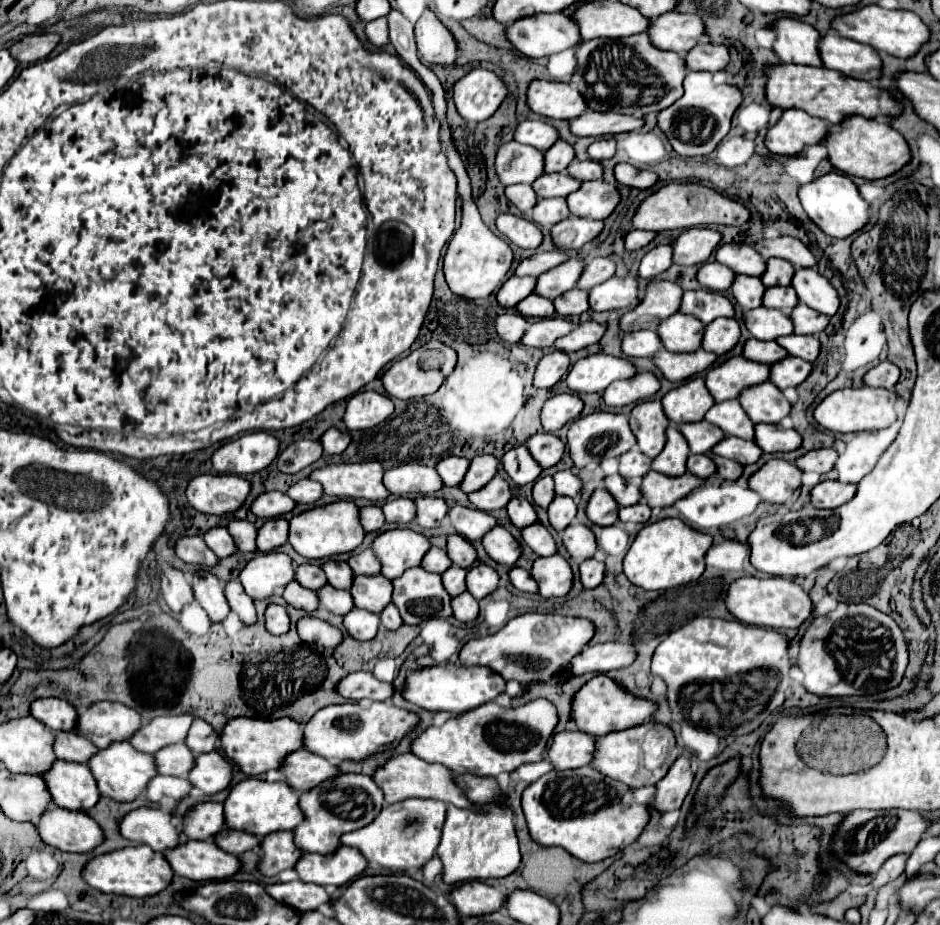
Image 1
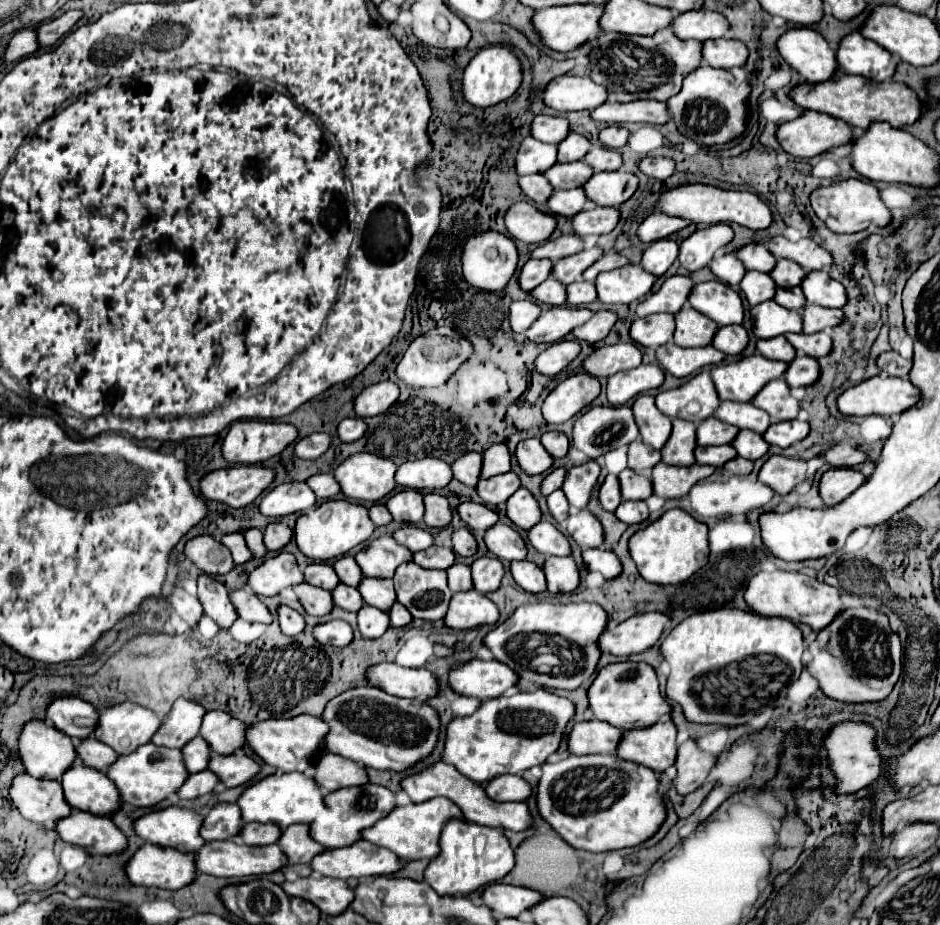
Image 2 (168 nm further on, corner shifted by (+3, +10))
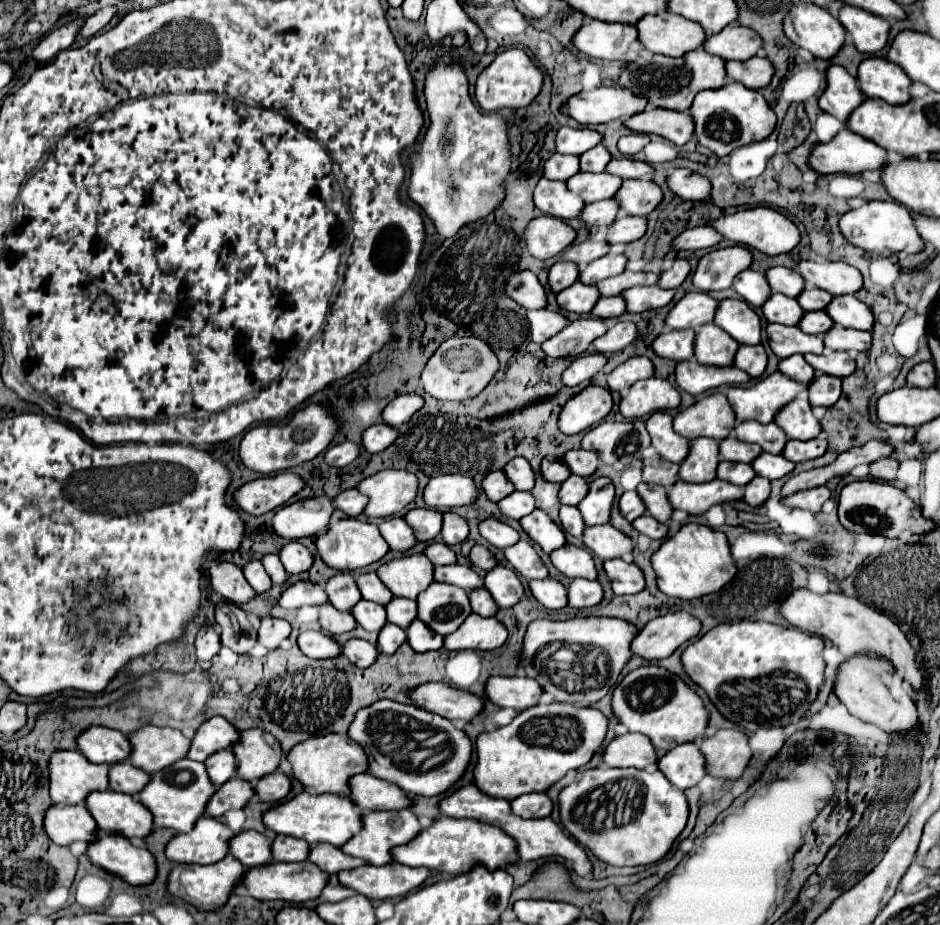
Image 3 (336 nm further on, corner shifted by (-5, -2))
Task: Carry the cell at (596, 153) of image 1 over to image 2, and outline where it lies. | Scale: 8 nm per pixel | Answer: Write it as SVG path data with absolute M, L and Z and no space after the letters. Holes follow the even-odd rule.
M608 126L600 132L600 142L606 146L606 148L622 148L626 142L628 142L628 128L626 126Z

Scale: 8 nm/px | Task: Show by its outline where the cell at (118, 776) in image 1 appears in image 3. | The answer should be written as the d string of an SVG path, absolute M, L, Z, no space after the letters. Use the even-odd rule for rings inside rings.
M178 760L176 764L164 768L162 772L154 772L150 776L150 782L146 784L144 790L136 792L132 798L138 800L140 804L144 804L154 818L154 826L164 826L164 828L172 828L176 832L188 832L194 822L204 814L206 802L210 800L212 792L216 792L216 788L212 786L208 774L206 774L206 766L202 762L194 762L194 760Z

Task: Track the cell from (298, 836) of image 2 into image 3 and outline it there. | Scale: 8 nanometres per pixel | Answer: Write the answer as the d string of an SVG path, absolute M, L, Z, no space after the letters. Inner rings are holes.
M316 844L314 848L310 848L308 860L314 862L320 870L324 870L328 874L338 874L340 870L350 870L350 868L358 868L358 866L366 864L360 858L352 858L352 856L344 854L340 848L332 846L332 844Z

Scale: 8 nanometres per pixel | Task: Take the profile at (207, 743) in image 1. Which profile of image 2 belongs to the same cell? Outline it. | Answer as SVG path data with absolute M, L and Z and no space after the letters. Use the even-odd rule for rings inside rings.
M216 710L216 712L206 712L204 724L200 728L200 736L208 740L210 748L216 754L228 756L246 746L246 730L248 726L244 722Z

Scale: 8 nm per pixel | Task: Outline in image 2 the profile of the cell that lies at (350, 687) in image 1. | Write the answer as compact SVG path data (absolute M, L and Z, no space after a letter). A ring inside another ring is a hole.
M382 662L368 670L368 686L382 688L398 698L430 700L438 696L438 678L426 668L404 668L394 662Z

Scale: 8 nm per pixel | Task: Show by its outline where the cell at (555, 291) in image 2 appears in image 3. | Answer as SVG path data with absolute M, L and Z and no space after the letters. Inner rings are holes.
M574 282L564 292L556 294L558 306L566 312L576 312L576 314L590 312L598 298L600 298L600 292L594 286L586 286L582 282Z

